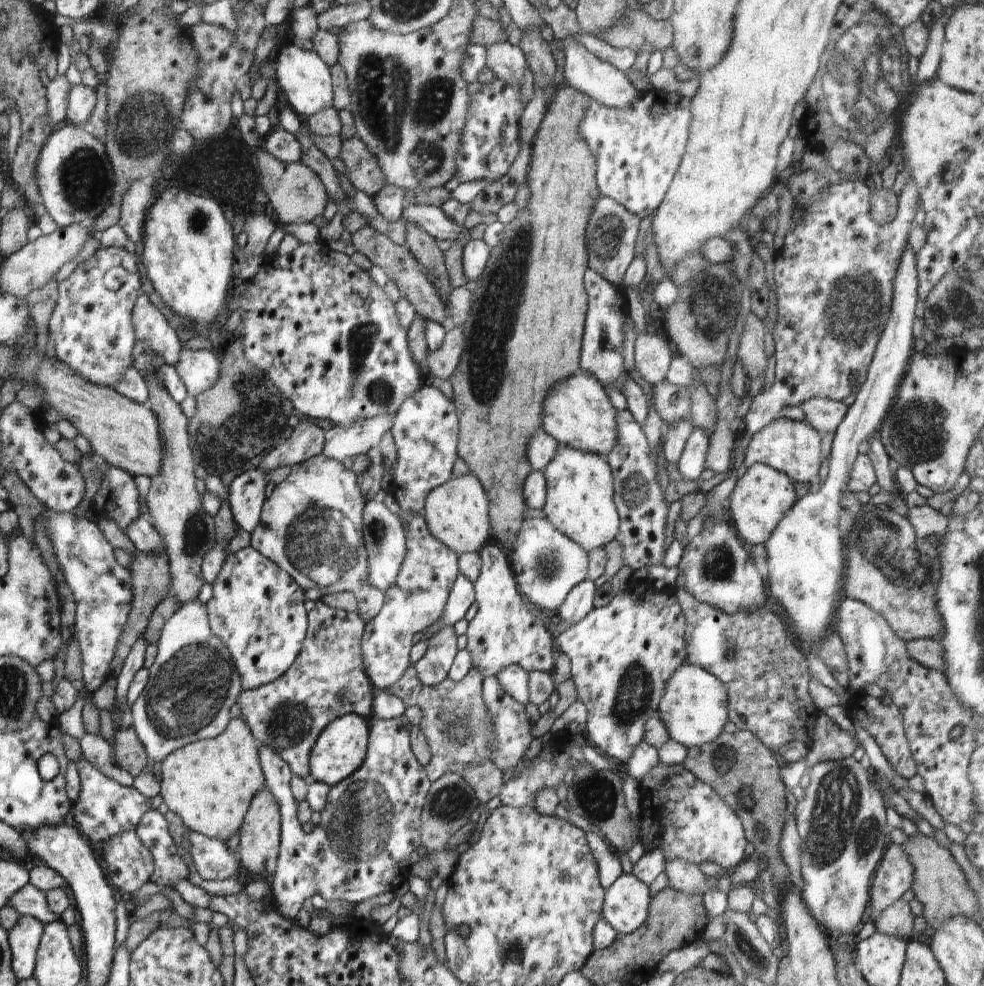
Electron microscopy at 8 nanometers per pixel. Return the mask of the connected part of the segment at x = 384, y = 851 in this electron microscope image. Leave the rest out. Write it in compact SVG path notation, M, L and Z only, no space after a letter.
M400 718L395 719L379 719L374 722L374 725L369 730L369 741L367 748L367 755L362 766L359 766L348 778L341 780L337 785L331 786L329 790L328 800L326 806L322 809L321 820L315 826L314 830L310 833L305 833L302 830L300 821L297 819L297 803L293 797L290 779L292 771L285 760L282 760L277 753L272 749L260 744L259 747L259 761L265 776L265 788L271 792L271 795L278 803L278 808L281 816L280 827L280 846L279 855L276 863L276 870L274 871L274 878L272 878L271 894L273 895L274 902L276 903L277 911L284 917L295 921L298 911L302 907L302 903L306 898L314 896L314 894L320 894L326 900L340 899L342 901L348 901L351 904L356 904L366 900L366 898L372 898L378 894L393 893L407 880L411 875L410 854L414 852L421 842L421 812L430 788L431 782L426 774L425 767L422 766L416 756L410 749L409 731L401 724Z

